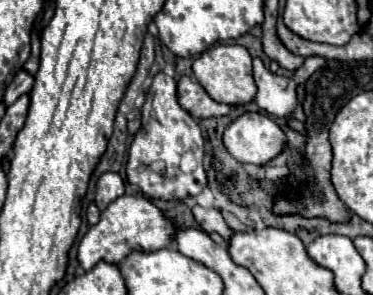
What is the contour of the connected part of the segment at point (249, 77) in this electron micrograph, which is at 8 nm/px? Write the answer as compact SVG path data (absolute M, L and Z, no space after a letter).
M221 44L221 46L205 50L193 62L193 74L213 100L229 104L229 106L245 106L253 102L257 94L257 86L253 80L253 58L247 52L247 48L237 44Z

